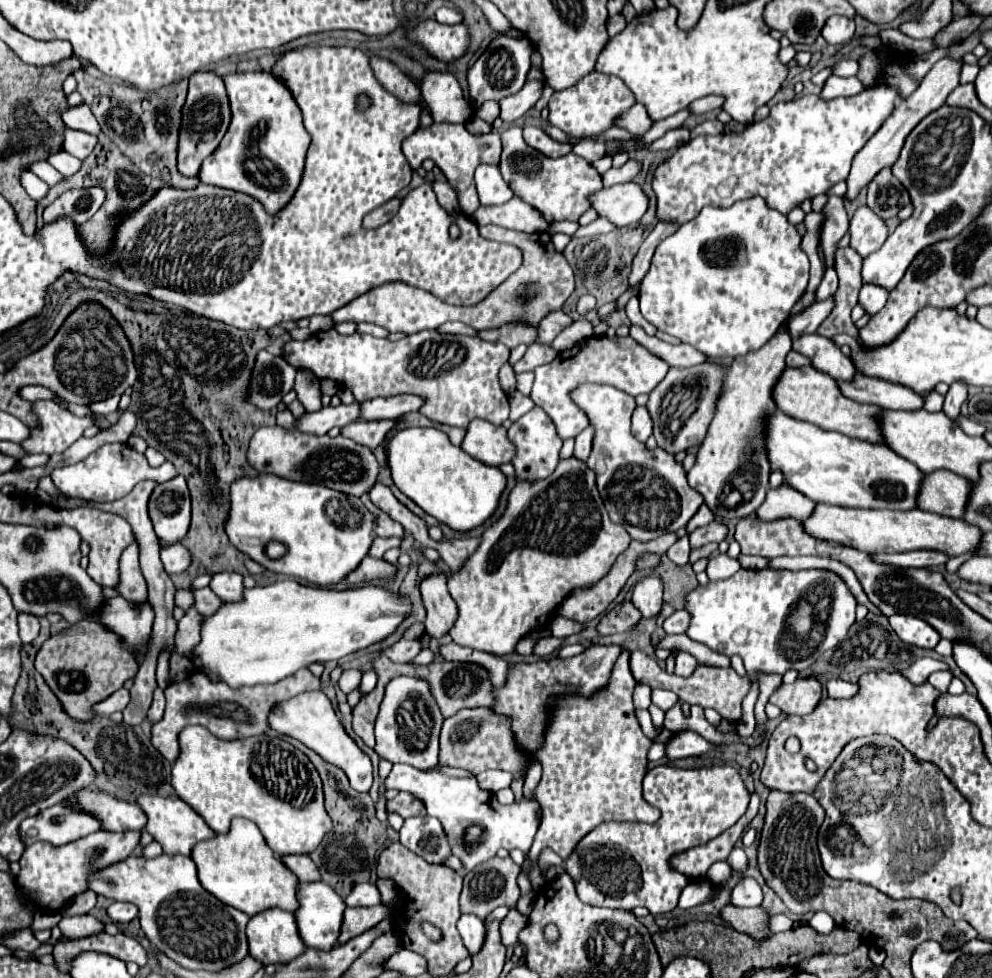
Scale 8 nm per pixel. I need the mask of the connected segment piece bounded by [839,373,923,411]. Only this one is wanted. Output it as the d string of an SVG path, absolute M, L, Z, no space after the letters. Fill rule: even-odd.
M861 373L855 375L853 383L839 383L839 387L843 395L859 403L873 403L883 409L899 409L899 411L923 409L923 397L911 391L909 387L867 377Z

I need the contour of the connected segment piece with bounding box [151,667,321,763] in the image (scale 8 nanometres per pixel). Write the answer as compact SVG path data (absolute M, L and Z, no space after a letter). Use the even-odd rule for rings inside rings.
M307 667L297 671L289 679L283 679L281 683L243 687L237 691L233 691L225 683L209 681L199 671L191 671L187 675L187 679L183 679L181 683L173 683L165 689L167 709L165 709L163 719L153 725L151 743L165 759L169 759L173 763L181 753L179 733L181 733L181 729L189 727L189 725L203 725L221 739L247 739L253 735L263 735L271 729L267 717L275 705L279 705L285 699L291 699L295 695L301 695L305 691L317 691L317 689L321 689L321 681Z

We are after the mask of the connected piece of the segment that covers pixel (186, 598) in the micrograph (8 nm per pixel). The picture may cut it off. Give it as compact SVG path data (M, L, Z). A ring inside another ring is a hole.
M177 589L175 591L175 603L181 607L181 609L189 609L193 605L193 593L189 589Z

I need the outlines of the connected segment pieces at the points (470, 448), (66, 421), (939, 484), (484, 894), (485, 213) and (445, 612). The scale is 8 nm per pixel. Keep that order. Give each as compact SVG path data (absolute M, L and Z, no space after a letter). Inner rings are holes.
M473 421L461 445L473 459L485 465L505 465L517 455L513 441L507 437L505 427L495 427L489 421Z
M33 401L31 407L37 415L37 427L29 427L29 437L21 441L25 453L63 453L87 427L97 425L95 417L75 417L53 401Z
M933 471L925 477L925 487L921 489L921 509L931 511L931 513L939 513L945 517L953 517L959 519L965 515L965 509L969 505L969 497L971 497L973 485L969 479L953 473L953 471Z
M493 857L485 863L477 865L473 871L469 871L465 875L465 887L463 887L461 897L459 897L461 913L473 913L479 919L485 919L499 905L513 907L519 901L519 887L517 887L517 881L515 881L519 871L521 871L521 867L515 865L511 861L511 857L507 857L507 859Z
M513 197L509 203L501 207L479 207L473 213L473 221L477 225L495 223L495 225L517 229L523 233L537 233L547 229L547 221L543 219L543 215L517 197Z
M441 573L441 575L431 575L423 579L421 597L427 609L425 629L431 637L441 639L451 631L459 615L459 609L453 603L453 597L449 595L449 589L447 589L447 577Z

